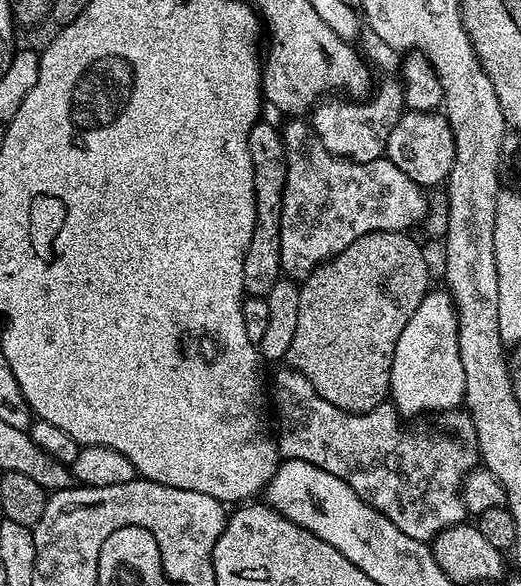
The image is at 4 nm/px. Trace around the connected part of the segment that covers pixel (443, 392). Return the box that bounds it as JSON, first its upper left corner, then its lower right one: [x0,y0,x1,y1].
[389,289,465,417]

